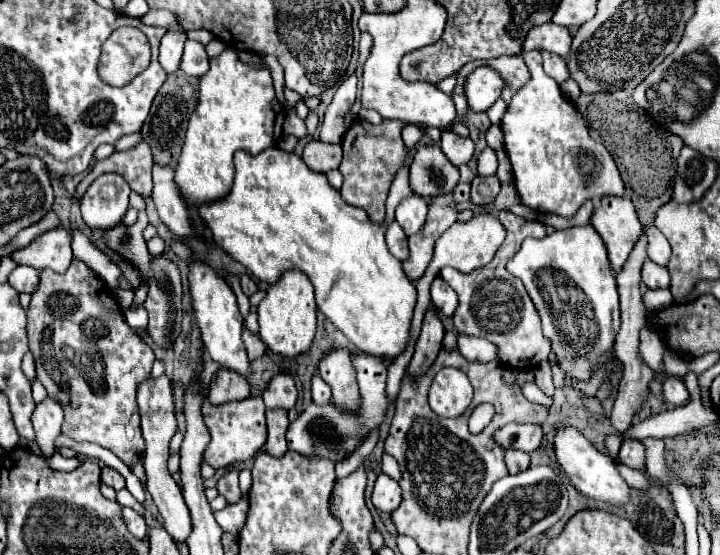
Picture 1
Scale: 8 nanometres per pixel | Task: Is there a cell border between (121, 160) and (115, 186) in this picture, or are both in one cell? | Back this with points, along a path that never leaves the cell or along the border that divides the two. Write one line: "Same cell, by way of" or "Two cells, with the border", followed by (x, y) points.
Two cells, with the border (79, 198), (81, 196), (84, 196), (86, 189), (100, 175), (103, 175), (104, 173), (119, 173), (128, 182), (131, 191)

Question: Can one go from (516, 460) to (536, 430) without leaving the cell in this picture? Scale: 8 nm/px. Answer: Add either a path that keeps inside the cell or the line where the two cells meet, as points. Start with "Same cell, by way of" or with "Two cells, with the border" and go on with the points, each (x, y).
Two cells, with the border (505, 450), (514, 448), (531, 454)

